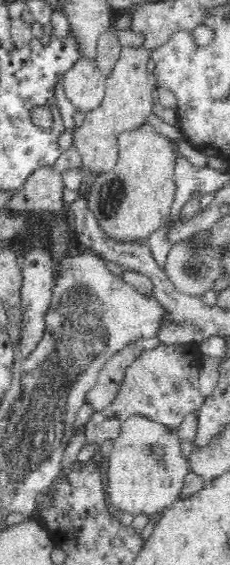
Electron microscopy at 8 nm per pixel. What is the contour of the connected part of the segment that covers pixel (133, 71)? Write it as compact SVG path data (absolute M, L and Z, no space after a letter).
M121 45L116 63L106 76L104 97L101 104L84 112L83 123L73 131L73 141L77 145L84 165L89 165L94 173L111 168L119 156L119 133L128 128L140 127L155 108L151 99L149 72L146 70L151 53L138 45Z

